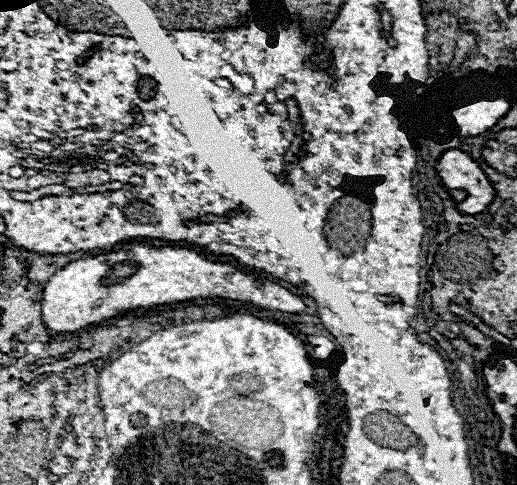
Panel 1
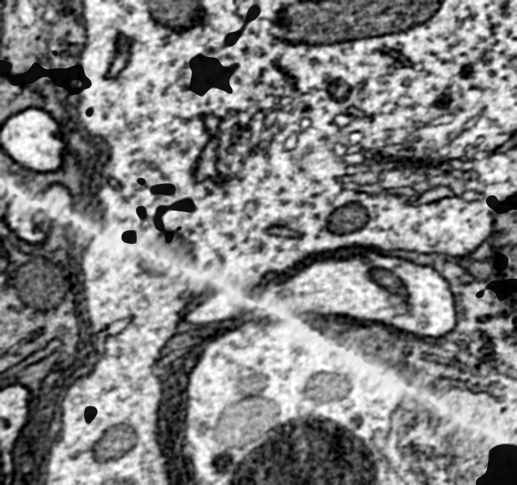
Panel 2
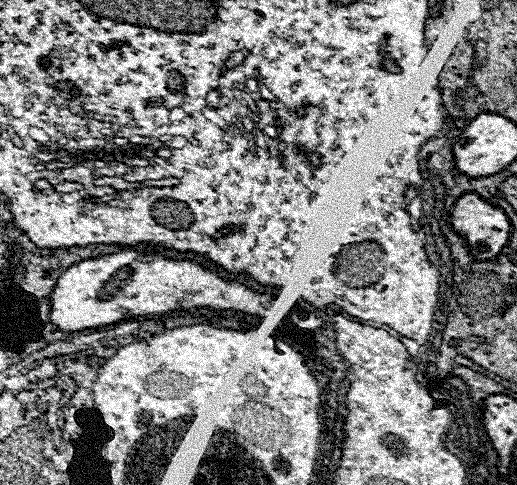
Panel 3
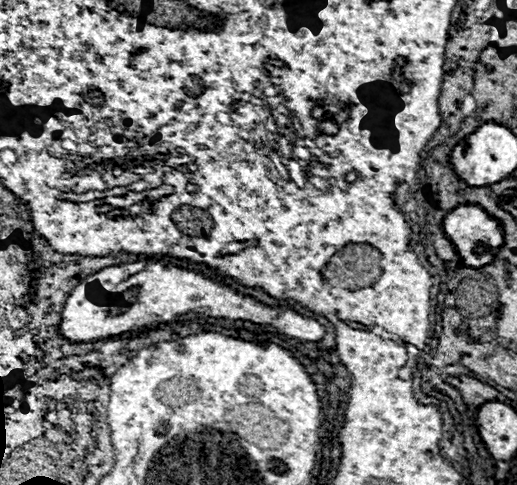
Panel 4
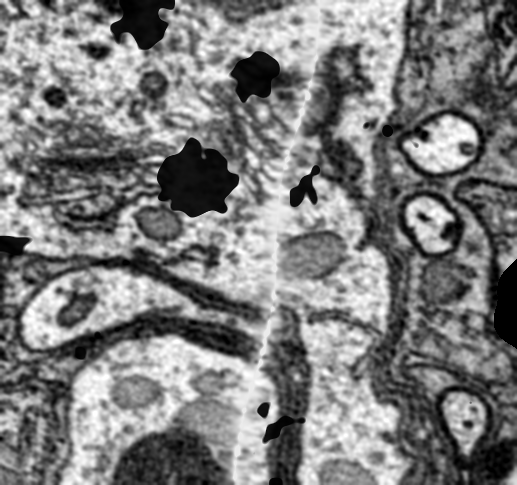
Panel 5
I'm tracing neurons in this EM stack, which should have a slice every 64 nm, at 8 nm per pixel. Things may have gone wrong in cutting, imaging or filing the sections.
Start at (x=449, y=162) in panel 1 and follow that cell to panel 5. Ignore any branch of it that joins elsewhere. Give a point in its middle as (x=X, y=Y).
(x=435, y=227)

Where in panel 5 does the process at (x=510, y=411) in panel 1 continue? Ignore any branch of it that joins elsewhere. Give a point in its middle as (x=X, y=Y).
(x=465, y=416)

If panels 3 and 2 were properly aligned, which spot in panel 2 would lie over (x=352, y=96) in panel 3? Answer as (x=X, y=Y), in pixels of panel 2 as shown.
(x=158, y=106)

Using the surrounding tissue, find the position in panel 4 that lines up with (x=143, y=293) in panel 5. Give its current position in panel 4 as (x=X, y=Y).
(x=178, y=293)

